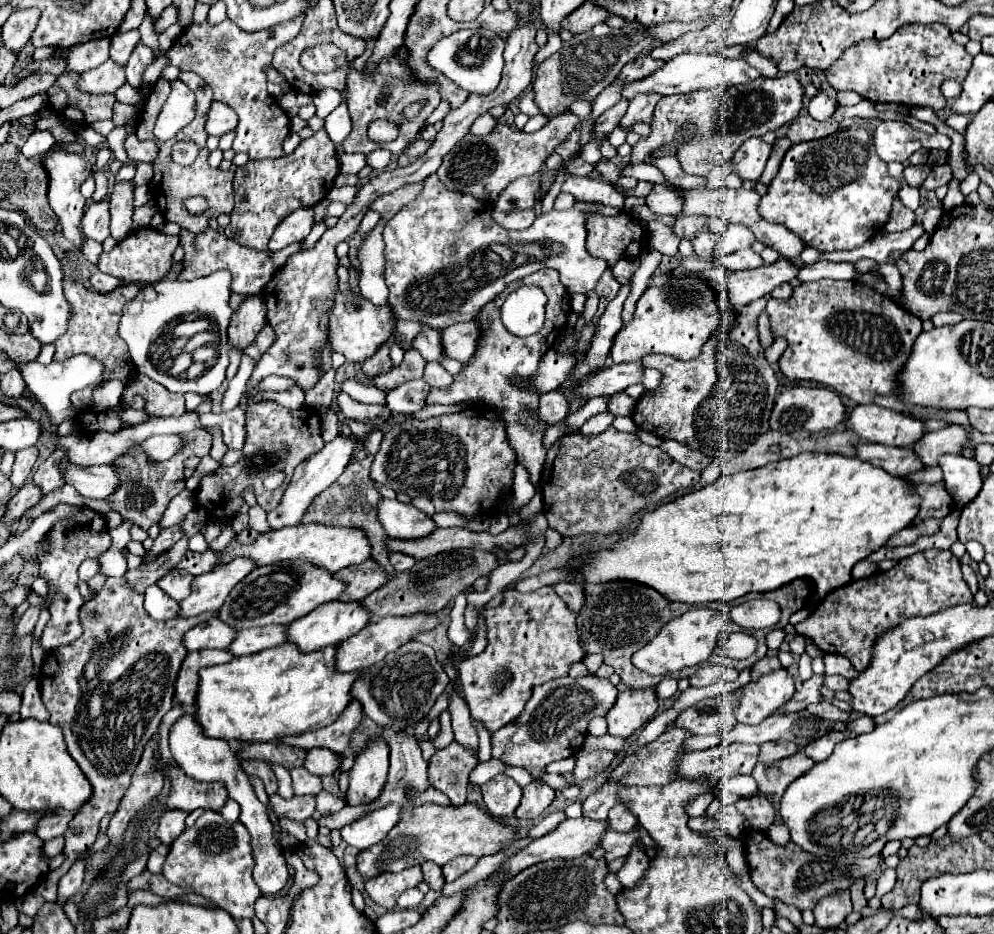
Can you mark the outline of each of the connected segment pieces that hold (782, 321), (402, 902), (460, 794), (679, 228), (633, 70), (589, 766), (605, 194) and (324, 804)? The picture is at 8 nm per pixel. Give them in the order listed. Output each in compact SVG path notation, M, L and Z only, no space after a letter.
M817 280L801 284L789 300L767 300L765 312L769 316L771 336L787 340L787 348L779 358L779 370L789 380L821 382L857 404L869 404L875 394L893 396L897 390L895 374L909 358L913 340L921 334L921 320L917 316L855 280Z
M411 888L399 896L397 906L399 908L417 908L421 902L423 902L423 892L419 888Z
M453 742L447 748L437 750L429 760L431 786L447 794L453 806L461 806L467 800L469 772L475 766L477 766L475 754L463 748L459 742Z
M687 216L687 218L679 218L679 220L675 222L675 226L673 226L673 232L675 232L675 236L679 236L679 238L691 240L691 238L703 228L705 222L707 222L707 220L705 220L703 216Z
M641 56L641 60L629 62L627 66L623 66L623 70L619 72L619 80L621 82L633 82L633 80L641 80L643 76L653 74L657 68L661 68L665 62L655 60L651 56Z
M595 750L595 752L579 752L575 756L575 778L577 782L583 782L585 778L595 776L597 772L605 770L605 766L609 766L613 762L615 754L609 750Z
M569 174L561 190L571 192L577 200L601 202L601 204L607 204L607 206L623 208L623 196L605 182L595 182L595 180L589 180L589 178Z
M325 790L319 792L315 796L315 800L317 800L317 812L319 814L335 814L335 812L339 812L347 804L343 798L333 796L331 792L325 792Z

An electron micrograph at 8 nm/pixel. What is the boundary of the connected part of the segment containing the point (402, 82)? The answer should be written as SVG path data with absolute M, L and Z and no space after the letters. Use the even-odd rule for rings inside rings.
M399 48L393 52L393 56L389 56L385 62L379 64L377 72L373 74L365 74L365 72L357 72L349 66L347 70L347 86L349 86L349 94L347 94L347 106L349 106L349 114L351 114L351 122L353 122L353 130L349 134L349 138L343 142L343 148L345 152L363 152L368 155L369 152L373 152L378 148L384 148L393 152L393 154L401 154L419 134L425 118L439 106L441 102L441 96L437 94L437 88L433 86L423 86L423 84L415 84L409 76L409 68L405 66L405 50ZM409 102L425 102L425 106L421 108L419 116L413 118L413 120L405 120L403 118L403 110L405 106L409 105ZM379 118L385 118L393 124L399 126L399 136L397 140L393 142L385 142L385 144L379 144L379 142L371 142L369 136L367 136L367 126L369 122L373 120L379 120Z

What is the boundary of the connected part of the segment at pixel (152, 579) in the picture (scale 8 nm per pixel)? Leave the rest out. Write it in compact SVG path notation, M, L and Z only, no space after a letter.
M183 536L169 552L159 556L155 562L139 566L135 570L127 570L123 578L129 584L129 588L133 588L133 592L143 594L145 588L155 584L161 576L165 576L169 572L169 568L173 568L173 564L177 564L177 560L181 560L181 556L185 552L187 552L187 538Z

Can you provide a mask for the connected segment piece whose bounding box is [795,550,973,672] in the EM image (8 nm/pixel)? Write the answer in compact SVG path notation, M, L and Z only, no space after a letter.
M929 550L929 552L913 554L905 560L899 560L897 566L887 572L877 572L871 578L849 582L847 586L837 588L837 592L829 592L829 596L825 596L803 622L795 624L795 630L797 630L797 634L811 640L821 652L841 654L841 656L849 658L851 664L859 672L863 672L869 666L869 660L873 656L873 642L877 642L879 636L883 636L885 632L889 632L897 624L901 624L901 620L905 620L909 616L931 616L949 606L957 606L963 602L965 604L973 602L973 594L961 576L959 560L949 550Z

